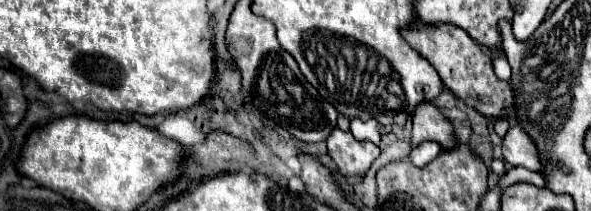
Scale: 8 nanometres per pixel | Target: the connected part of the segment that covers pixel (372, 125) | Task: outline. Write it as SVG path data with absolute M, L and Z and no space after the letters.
M352 119L350 121L350 131L354 135L356 141L370 141L374 145L380 145L380 125L376 119L368 119L368 121L362 121L362 119Z

